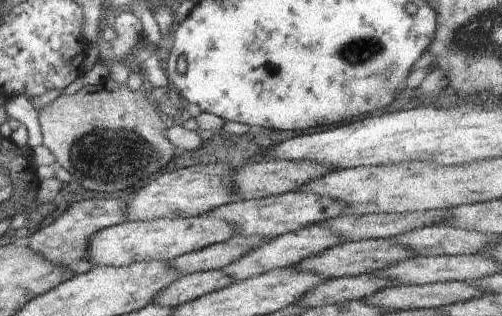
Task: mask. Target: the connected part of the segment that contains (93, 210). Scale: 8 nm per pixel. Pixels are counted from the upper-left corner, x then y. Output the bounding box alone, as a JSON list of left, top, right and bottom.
[26,198,127,275]

